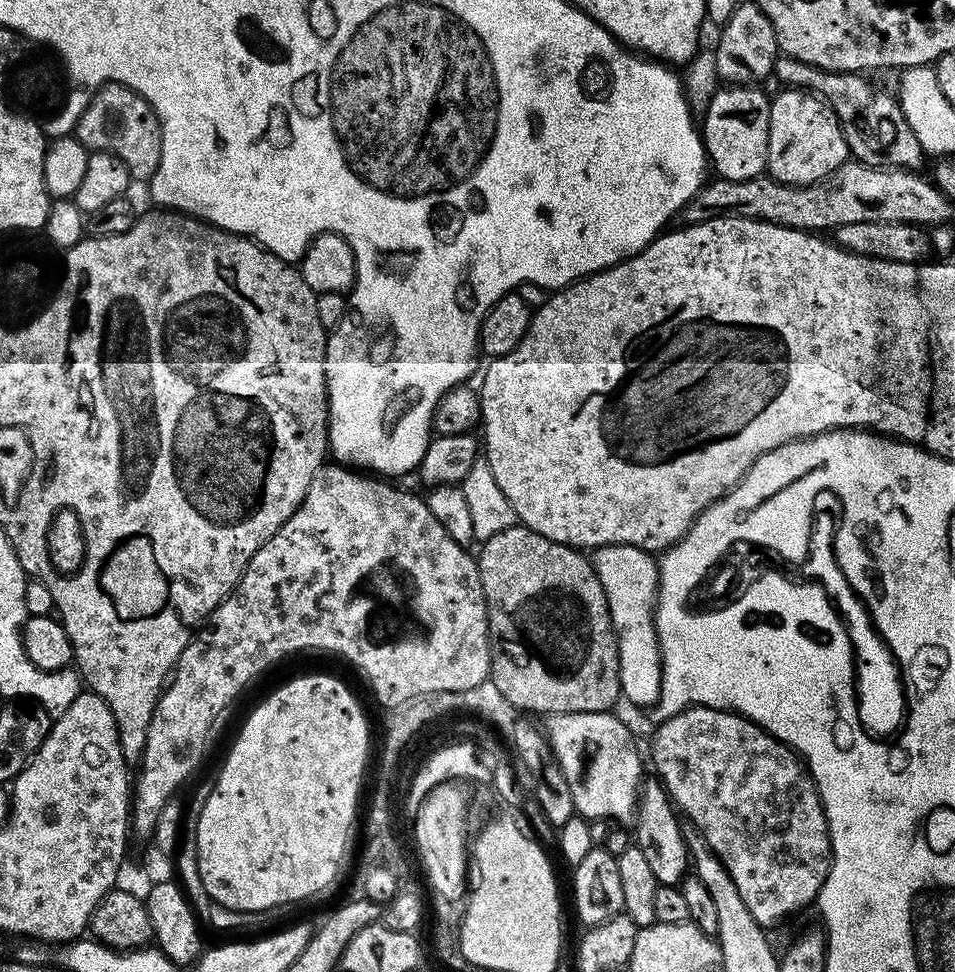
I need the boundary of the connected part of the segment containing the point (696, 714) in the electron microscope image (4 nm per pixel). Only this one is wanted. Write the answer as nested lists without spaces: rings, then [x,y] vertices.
[[[697,706],[682,710],[669,720],[659,721],[657,728],[660,729],[657,730],[656,737],[652,740],[652,760],[656,763],[657,772],[655,775],[664,785],[664,789],[668,791],[669,799],[682,813],[683,819],[691,827],[700,831],[702,838],[706,840],[706,846],[710,846],[710,850],[718,858],[718,862],[722,862],[722,866],[726,870],[726,874],[730,874],[742,902],[746,902],[750,914],[754,914],[754,922],[758,922],[768,930],[771,929],[771,924],[780,924],[787,916],[792,916],[806,907],[811,900],[813,903],[819,897],[832,865],[832,843],[828,833],[828,819],[824,813],[824,804],[816,792],[816,783],[812,781],[807,764],[792,749],[787,748],[781,740],[775,740],[769,732],[762,730],[754,721],[746,719],[739,712],[725,712],[722,708]]]

